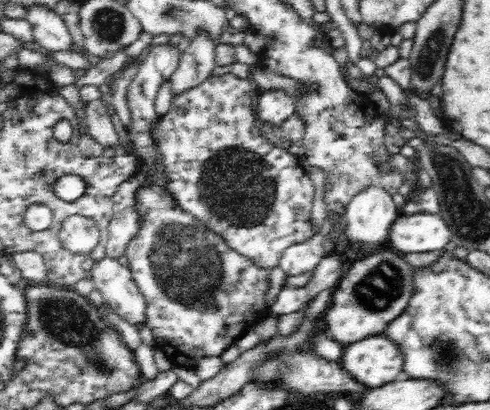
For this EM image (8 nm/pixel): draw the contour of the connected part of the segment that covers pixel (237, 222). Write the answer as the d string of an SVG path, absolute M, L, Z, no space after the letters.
M226 73L221 76L211 75L201 84L173 96L169 111L159 116L148 131L154 155L139 159L138 173L122 182L115 193L113 216L107 226L107 257L116 259L123 256L129 241L140 231L144 218L137 210L137 193L151 186L165 189L165 193L173 197L173 204L192 214L203 224L205 231L220 234L233 250L269 269L278 266L285 249L313 238L315 228L311 224L311 206L315 198L315 186L304 169L303 161L289 154L283 147L267 142L260 134L251 106L257 94L254 81Z

